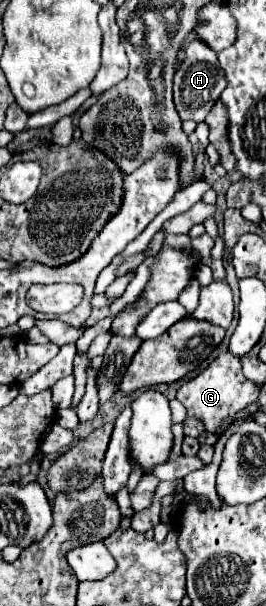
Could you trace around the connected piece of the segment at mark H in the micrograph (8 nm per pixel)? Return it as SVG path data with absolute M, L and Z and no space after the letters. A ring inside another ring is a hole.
M189 39L185 45L185 59L177 65L175 79L173 79L173 103L177 107L177 113L183 121L193 119L193 121L203 121L205 115L211 111L213 103L219 99L223 93L227 81L225 75L219 67L217 55L199 39Z

